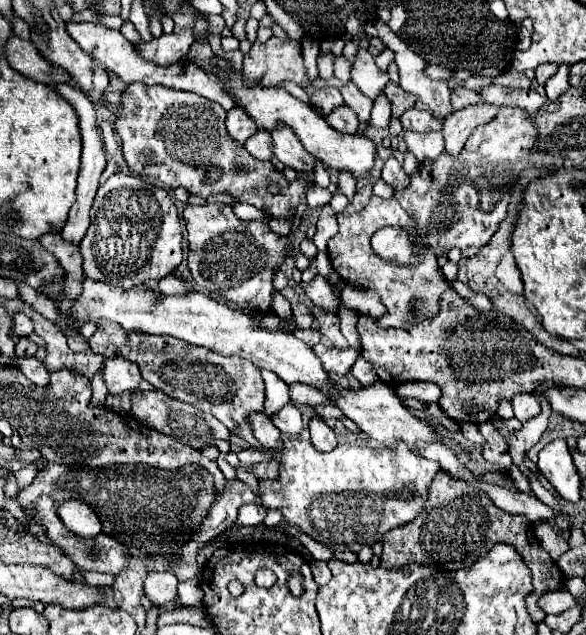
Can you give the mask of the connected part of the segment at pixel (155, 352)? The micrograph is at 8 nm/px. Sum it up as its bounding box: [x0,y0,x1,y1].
[88,322,264,446]

